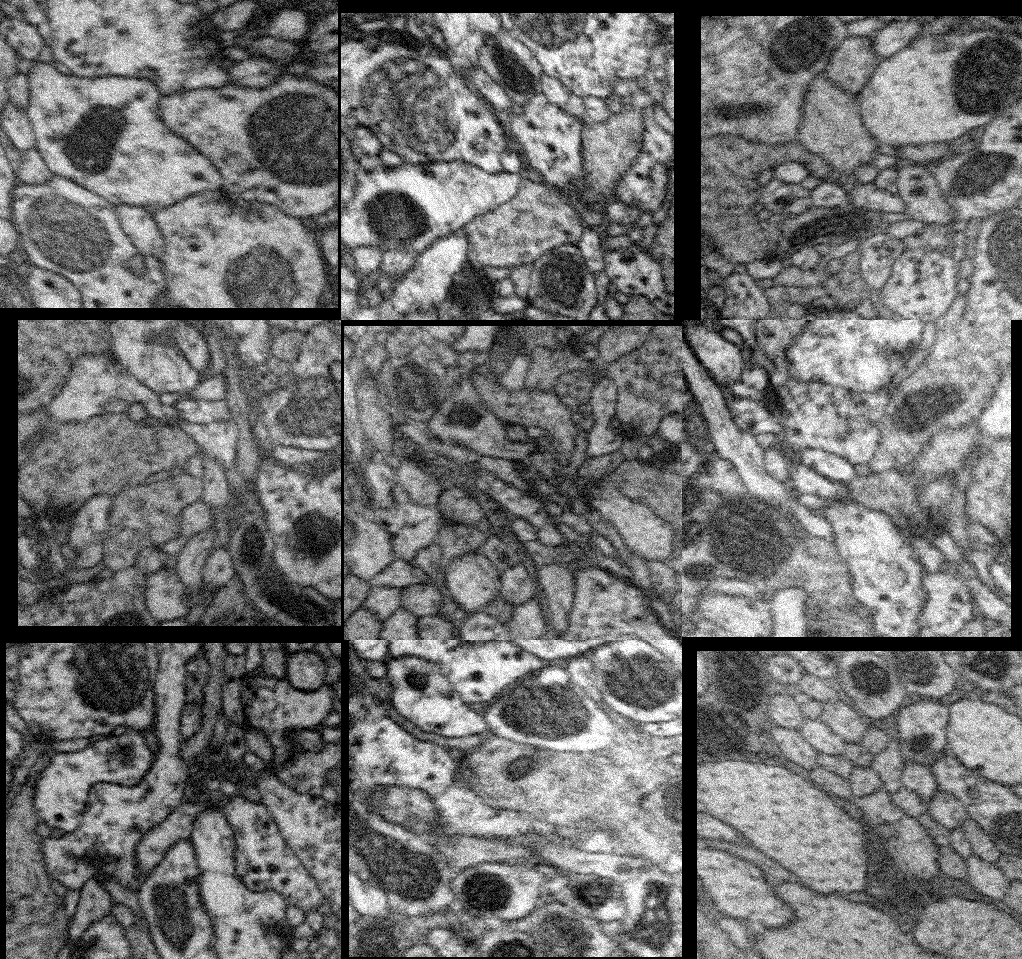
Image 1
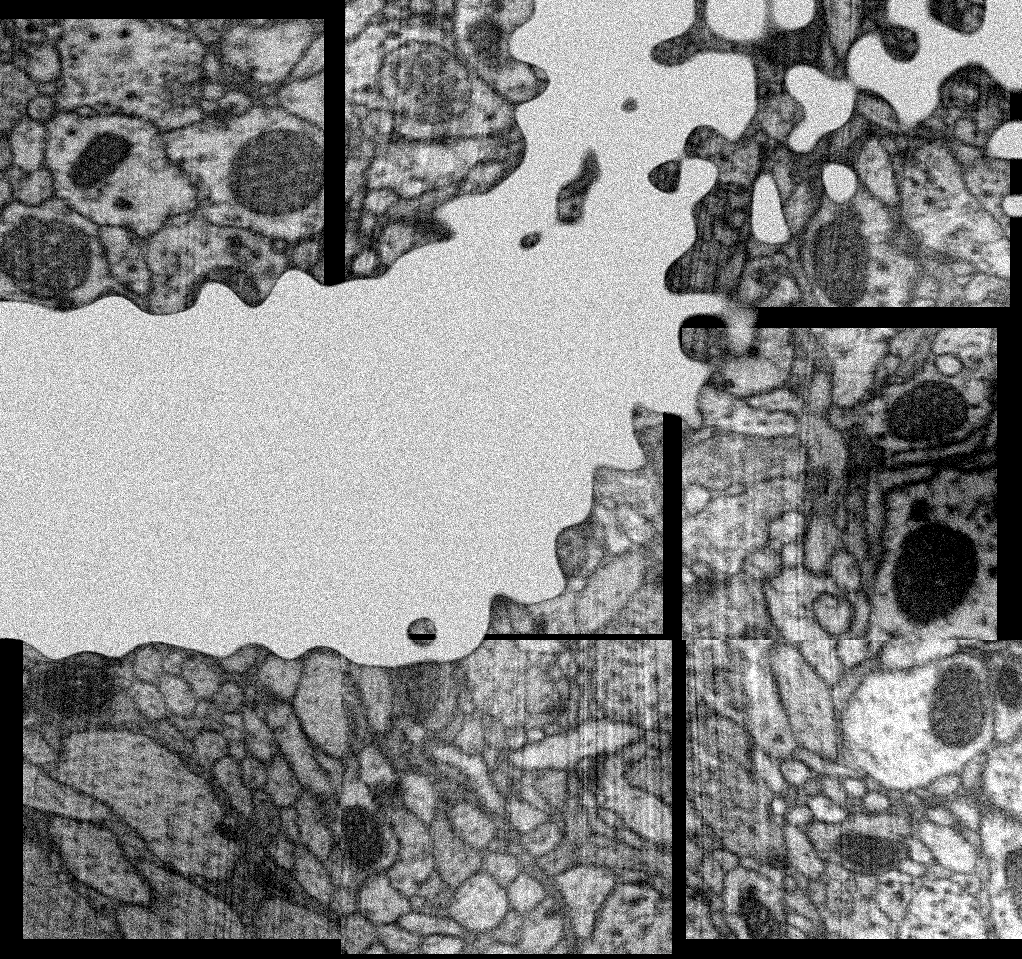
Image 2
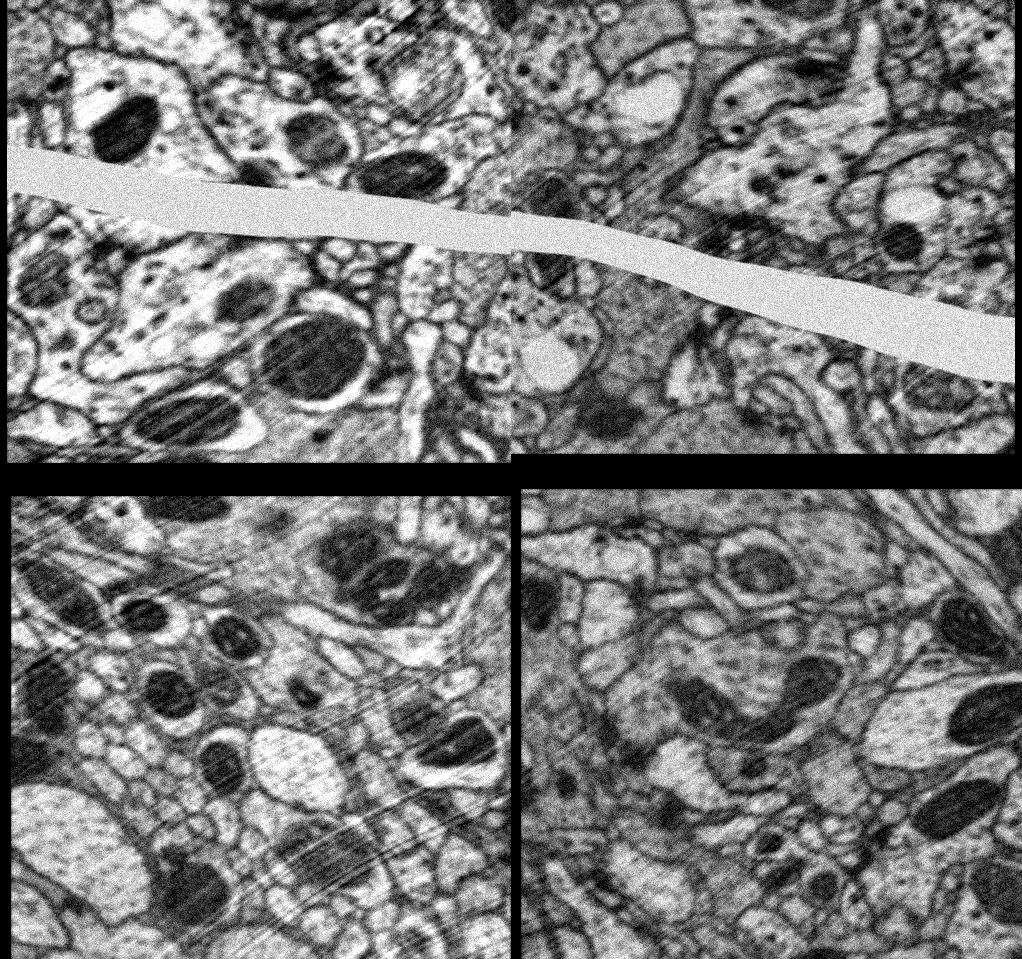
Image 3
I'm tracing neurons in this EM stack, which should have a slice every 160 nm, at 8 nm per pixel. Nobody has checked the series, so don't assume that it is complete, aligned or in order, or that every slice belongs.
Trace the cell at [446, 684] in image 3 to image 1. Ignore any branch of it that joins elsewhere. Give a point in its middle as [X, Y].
[789, 609]

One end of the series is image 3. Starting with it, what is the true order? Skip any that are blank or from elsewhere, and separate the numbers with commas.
3, 1, 2

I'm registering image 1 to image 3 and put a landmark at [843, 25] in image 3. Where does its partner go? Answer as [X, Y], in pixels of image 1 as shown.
[143, 701]

